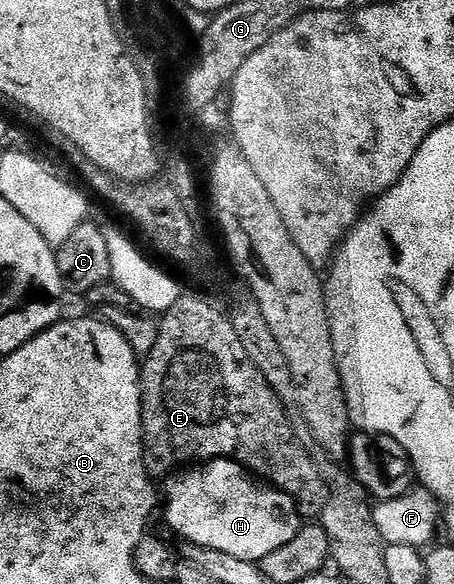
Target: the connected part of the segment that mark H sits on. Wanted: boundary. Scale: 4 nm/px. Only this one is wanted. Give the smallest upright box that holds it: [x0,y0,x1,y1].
[167,459,301,563]

